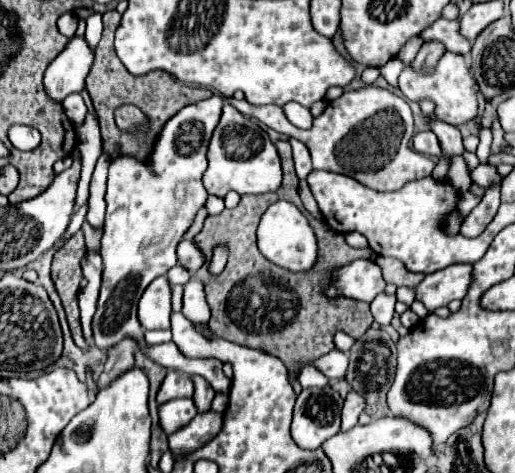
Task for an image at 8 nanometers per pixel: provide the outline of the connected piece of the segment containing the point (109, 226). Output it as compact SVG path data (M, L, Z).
M221 95L183 107L169 123L165 123L155 143L155 151L149 157L149 165L143 165L133 157L119 157L110 162L105 194L107 215L101 239L103 283L91 327L95 345L103 351L129 337L141 345L141 351L153 363L187 375L201 375L209 381L215 393L229 393L231 379L225 377L219 359L187 359L185 355L179 355L173 341L149 345L145 343L143 329L137 321L139 297L155 277L165 275L177 263L175 247L189 229L197 209L207 201L201 175L207 169L207 147L213 129L219 123L221 107Z

